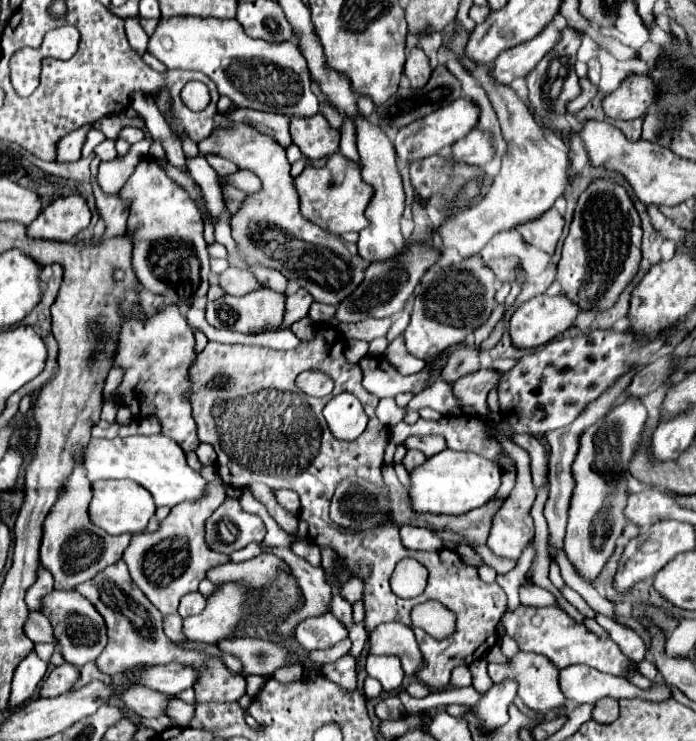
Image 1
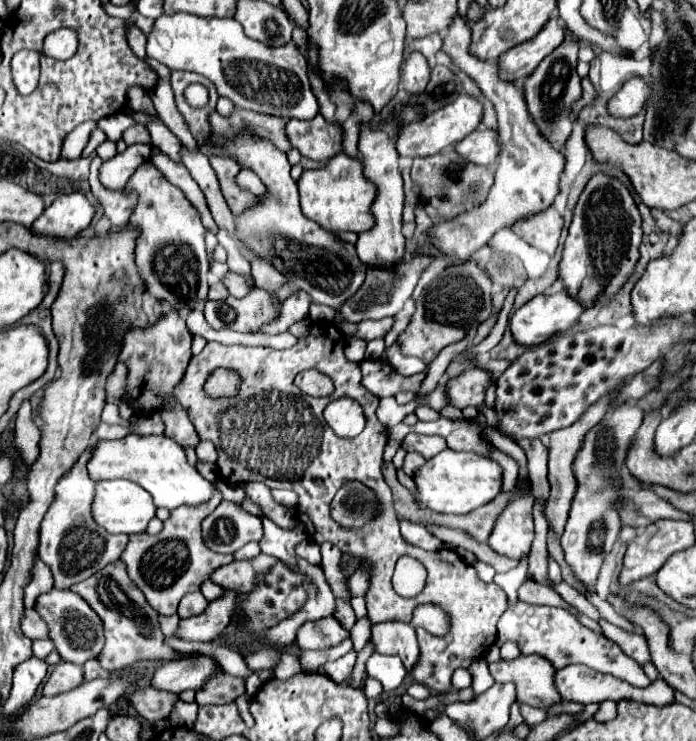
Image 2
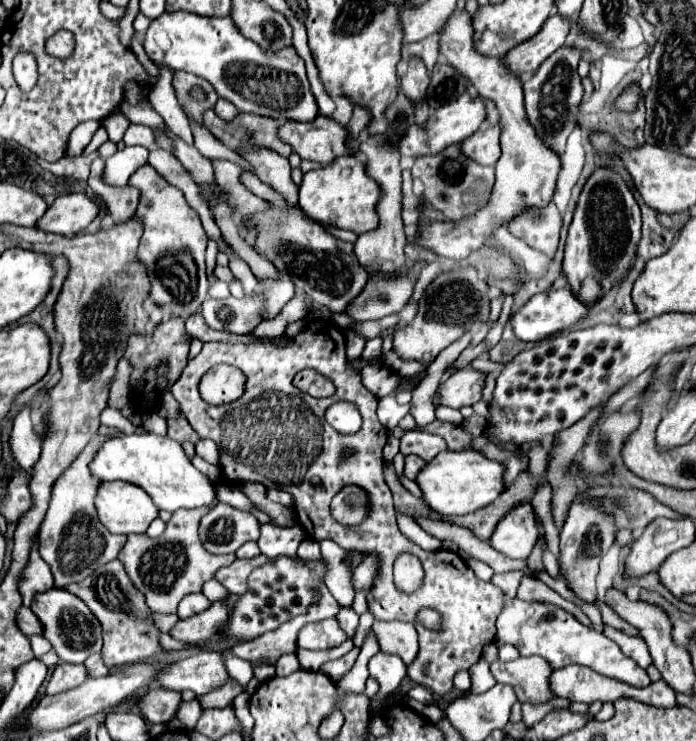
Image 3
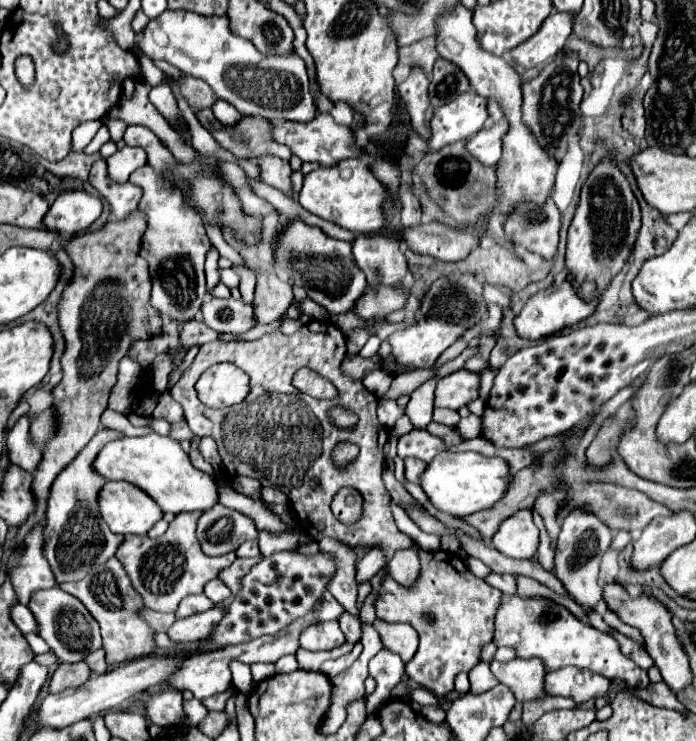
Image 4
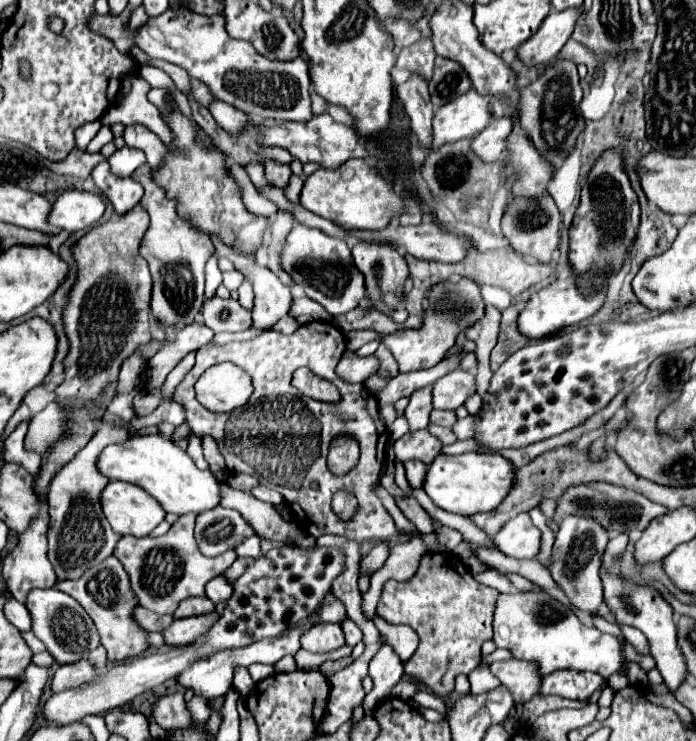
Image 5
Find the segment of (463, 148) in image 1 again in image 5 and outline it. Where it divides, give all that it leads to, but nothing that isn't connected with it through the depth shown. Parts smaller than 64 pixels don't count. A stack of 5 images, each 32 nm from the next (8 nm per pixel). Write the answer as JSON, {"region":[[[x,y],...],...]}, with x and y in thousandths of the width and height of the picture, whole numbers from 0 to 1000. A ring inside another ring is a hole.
{"region":[[[730,157],[707,162],[701,173],[695,173],[675,194],[675,202],[690,213],[707,221],[710,216],[721,216],[727,208],[727,184],[736,175],[736,162]]]}

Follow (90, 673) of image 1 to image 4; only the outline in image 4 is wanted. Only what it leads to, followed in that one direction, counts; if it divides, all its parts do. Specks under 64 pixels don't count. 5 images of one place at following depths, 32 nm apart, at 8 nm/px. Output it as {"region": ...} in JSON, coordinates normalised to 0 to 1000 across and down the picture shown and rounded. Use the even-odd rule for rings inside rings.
{"region":[[[147,874],[138,877],[138,880],[132,880],[132,883],[126,883],[124,896],[129,899],[132,910],[147,910],[147,907],[152,907],[155,899],[152,899],[152,893],[149,893],[149,880],[147,880]]]}

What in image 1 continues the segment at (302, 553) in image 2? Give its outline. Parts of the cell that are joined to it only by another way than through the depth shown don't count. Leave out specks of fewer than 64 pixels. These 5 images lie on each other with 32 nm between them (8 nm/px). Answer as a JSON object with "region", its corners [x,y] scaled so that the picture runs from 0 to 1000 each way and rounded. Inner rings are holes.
{"region":[[[444,729],[428,730],[421,734],[420,742],[427,750],[438,753],[440,757],[453,765],[461,761],[461,742],[451,731],[448,734]]]}

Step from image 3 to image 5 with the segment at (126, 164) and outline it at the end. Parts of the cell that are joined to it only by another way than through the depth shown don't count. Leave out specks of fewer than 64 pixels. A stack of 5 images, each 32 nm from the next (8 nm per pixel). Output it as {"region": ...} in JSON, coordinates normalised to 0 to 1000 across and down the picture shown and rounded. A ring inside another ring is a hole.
{"region":[[[172,200],[167,202],[158,213],[155,213],[155,221],[158,221],[158,232],[167,238],[167,240],[184,240],[195,227],[201,227],[204,221],[210,219],[210,208],[198,200]]]}

